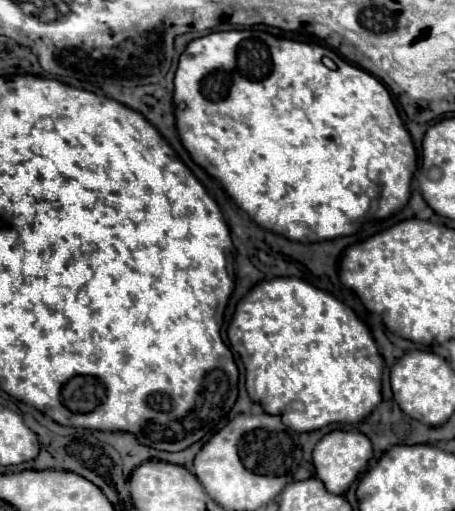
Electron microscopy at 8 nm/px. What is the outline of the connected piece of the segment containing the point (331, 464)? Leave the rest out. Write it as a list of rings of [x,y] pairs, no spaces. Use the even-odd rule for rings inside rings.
[[[332,431],[324,435],[318,445],[314,447],[314,467],[318,479],[326,485],[330,493],[344,495],[350,487],[350,483],[362,473],[372,457],[372,443],[370,439],[360,431]]]

